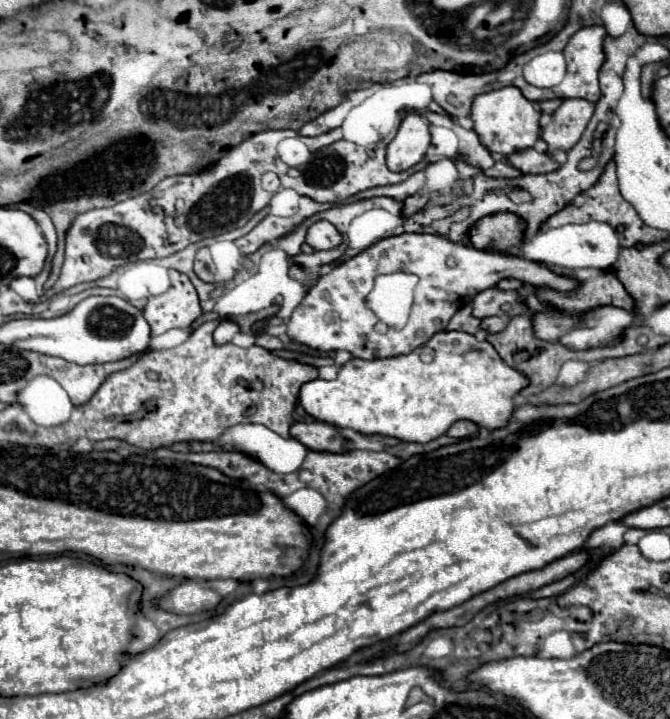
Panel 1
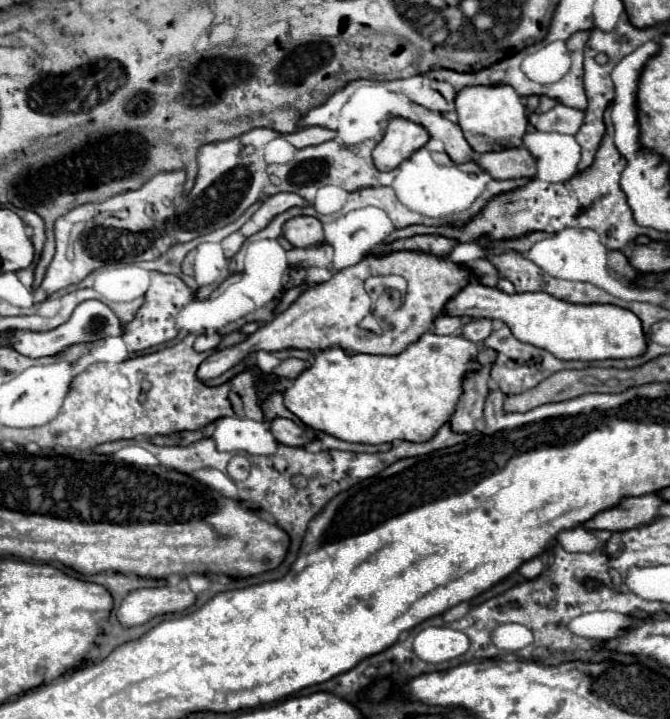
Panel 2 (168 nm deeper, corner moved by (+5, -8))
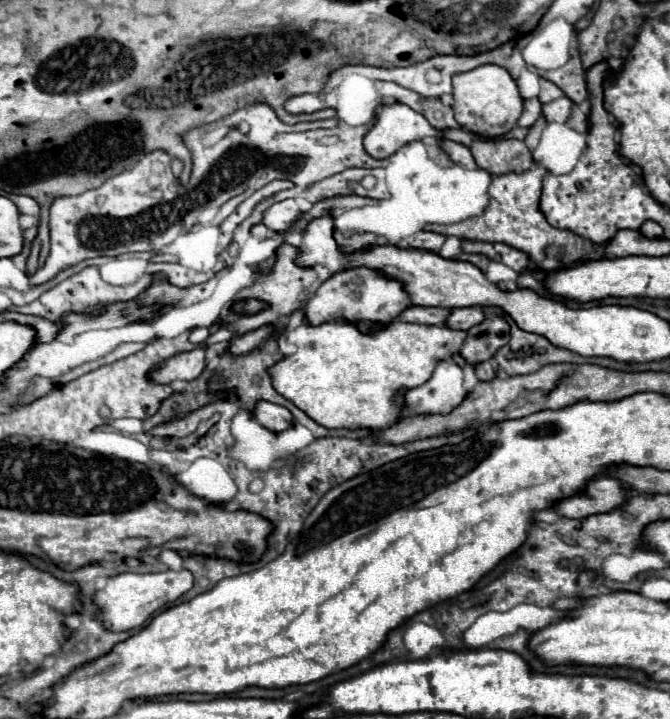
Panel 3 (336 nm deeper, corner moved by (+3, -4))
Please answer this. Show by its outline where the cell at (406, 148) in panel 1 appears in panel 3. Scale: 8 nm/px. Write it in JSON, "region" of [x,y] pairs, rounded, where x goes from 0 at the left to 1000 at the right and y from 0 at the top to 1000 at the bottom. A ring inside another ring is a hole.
{"region":[[[591,142],[591,145],[582,145],[582,147],[570,147],[570,150],[564,153],[564,159],[561,159],[561,172],[555,175],[555,181],[552,181],[552,184],[546,186],[546,192],[543,192],[543,206],[546,206],[546,211],[549,211],[555,220],[573,223],[573,220],[585,217],[588,211],[594,211],[594,206],[600,206],[600,203],[606,203],[606,200],[612,200],[612,197],[630,195],[630,192],[636,192],[636,189],[678,195],[678,197],[693,200],[693,203],[704,203],[704,197],[707,197],[707,189],[704,189],[701,184],[693,184],[690,178],[681,178],[681,181],[675,181],[675,178],[654,181],[654,178],[642,175],[642,170],[639,170],[630,159],[618,156],[618,153],[615,153],[612,147],[606,147],[606,145],[594,145],[594,142]]]}

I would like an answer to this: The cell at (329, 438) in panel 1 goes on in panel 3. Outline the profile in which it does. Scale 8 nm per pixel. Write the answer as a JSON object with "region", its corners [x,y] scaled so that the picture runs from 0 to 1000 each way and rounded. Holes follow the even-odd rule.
{"region":[[[385,559],[379,567],[379,581],[406,601],[424,601],[427,595],[439,592],[436,576],[424,565],[406,559]]]}

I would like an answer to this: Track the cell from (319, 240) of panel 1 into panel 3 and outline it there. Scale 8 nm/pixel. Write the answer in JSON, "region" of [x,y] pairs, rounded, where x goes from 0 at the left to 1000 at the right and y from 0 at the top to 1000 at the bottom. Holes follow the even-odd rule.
{"region":[[[424,278],[424,281],[415,281],[394,295],[394,312],[403,320],[427,323],[439,314],[439,309],[445,306],[448,298],[451,298],[451,292],[442,284],[442,278]]]}

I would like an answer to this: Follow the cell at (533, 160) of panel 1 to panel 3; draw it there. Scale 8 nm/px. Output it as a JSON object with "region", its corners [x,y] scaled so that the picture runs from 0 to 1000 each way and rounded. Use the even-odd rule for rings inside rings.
{"region":[[[710,192],[701,209],[710,228],[740,245],[758,239],[785,239],[797,228],[794,211],[785,206],[785,200],[767,192],[749,192],[749,195]]]}

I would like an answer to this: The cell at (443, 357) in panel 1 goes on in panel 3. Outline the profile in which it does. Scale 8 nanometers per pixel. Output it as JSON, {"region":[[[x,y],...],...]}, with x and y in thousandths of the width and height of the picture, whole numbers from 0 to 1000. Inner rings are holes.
{"region":[[[490,448],[481,453],[451,451],[433,462],[430,476],[442,476],[442,492],[424,498],[403,512],[406,534],[415,548],[430,554],[442,567],[457,573],[469,587],[484,595],[516,595],[516,598],[570,598],[582,595],[588,584],[597,584],[600,573],[600,545],[624,534],[636,534],[648,520],[654,501],[672,501],[693,478],[696,462],[675,459],[666,453],[630,453],[585,448],[576,456],[558,453],[555,465],[540,465],[522,448]]]}

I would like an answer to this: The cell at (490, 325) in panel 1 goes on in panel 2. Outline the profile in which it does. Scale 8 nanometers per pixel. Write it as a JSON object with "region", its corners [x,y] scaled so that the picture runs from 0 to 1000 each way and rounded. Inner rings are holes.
{"region":[[[713,442],[713,445],[701,445],[693,456],[690,456],[690,467],[696,473],[704,473],[710,478],[722,476],[728,467],[734,465],[734,448],[728,442]]]}

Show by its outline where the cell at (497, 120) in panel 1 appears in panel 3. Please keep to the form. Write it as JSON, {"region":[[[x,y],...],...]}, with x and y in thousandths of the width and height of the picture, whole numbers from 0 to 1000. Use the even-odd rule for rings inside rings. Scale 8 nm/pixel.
{"region":[[[725,89],[701,100],[681,103],[675,108],[675,117],[678,117],[678,147],[675,150],[678,150],[681,170],[687,172],[690,181],[722,195],[737,195],[737,192],[758,186],[773,172],[773,164],[779,161],[782,139],[773,128],[767,108],[758,103],[758,97]]]}

